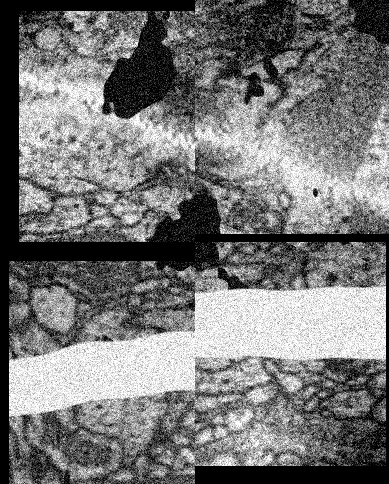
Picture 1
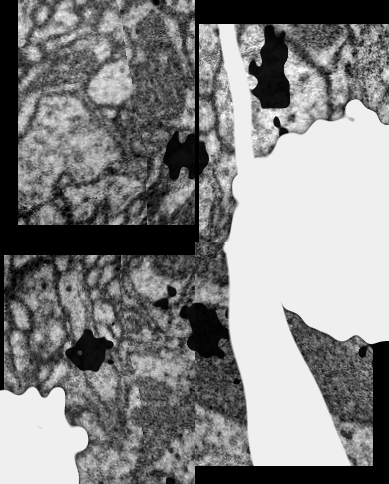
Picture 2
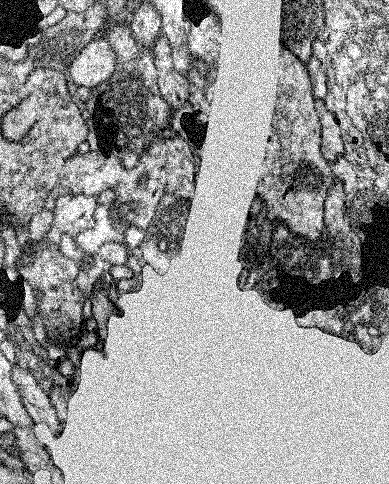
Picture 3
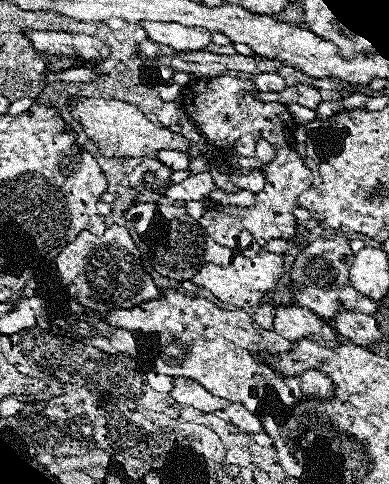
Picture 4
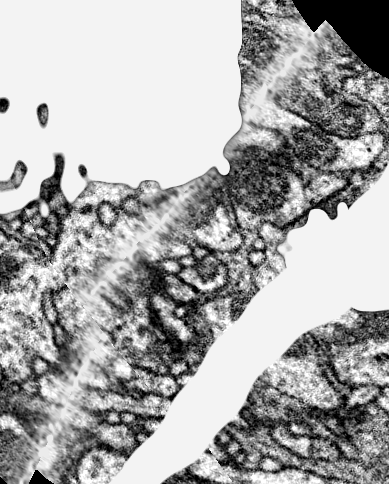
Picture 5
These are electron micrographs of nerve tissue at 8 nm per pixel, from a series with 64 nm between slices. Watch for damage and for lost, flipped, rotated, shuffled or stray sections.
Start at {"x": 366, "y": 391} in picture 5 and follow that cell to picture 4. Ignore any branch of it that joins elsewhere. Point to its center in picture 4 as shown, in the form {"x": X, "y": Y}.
{"x": 19, "y": 106}

